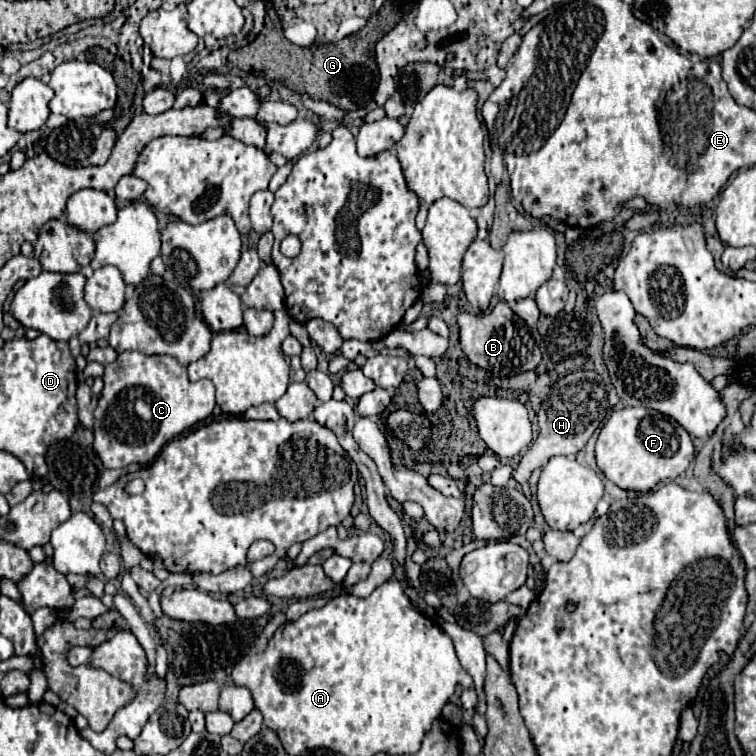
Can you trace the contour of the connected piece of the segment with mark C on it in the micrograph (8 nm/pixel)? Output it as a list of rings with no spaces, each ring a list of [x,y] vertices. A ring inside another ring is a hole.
[[[121,352],[115,362],[105,366],[103,374],[105,388],[101,392],[101,398],[95,408],[95,426],[93,426],[93,446],[97,456],[101,458],[105,468],[125,468],[133,462],[145,466],[153,462],[153,458],[161,452],[161,448],[173,440],[175,436],[183,434],[187,428],[191,428],[197,422],[203,422],[213,414],[215,408],[215,388],[209,380],[189,382],[187,368],[179,366],[179,362],[171,356],[153,354],[147,356],[143,352]]]

